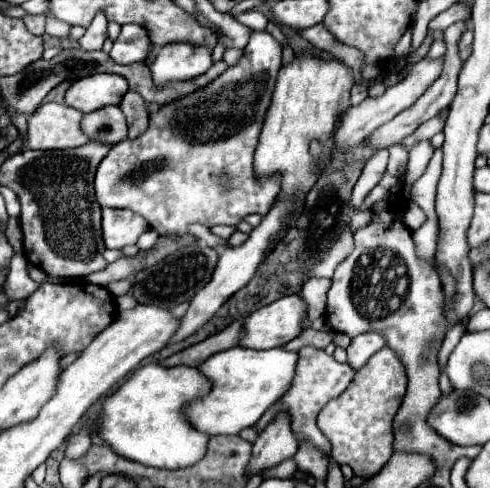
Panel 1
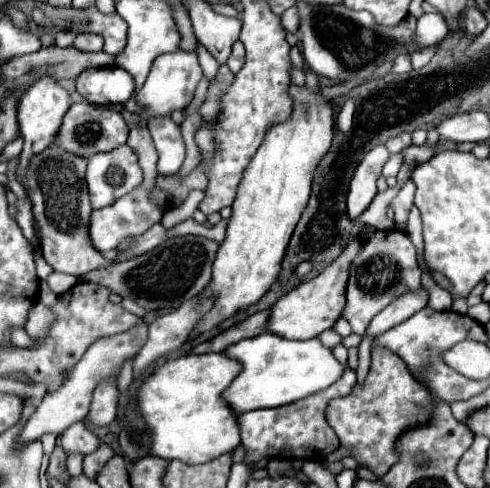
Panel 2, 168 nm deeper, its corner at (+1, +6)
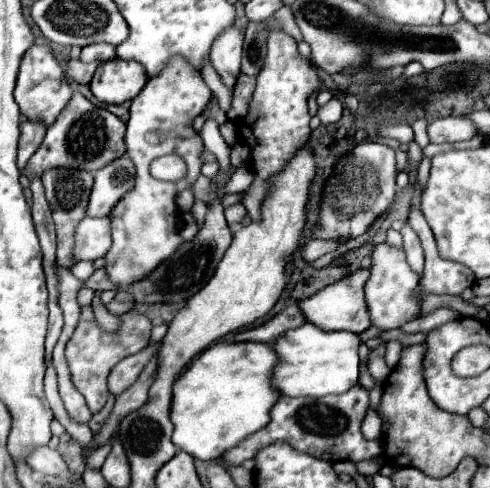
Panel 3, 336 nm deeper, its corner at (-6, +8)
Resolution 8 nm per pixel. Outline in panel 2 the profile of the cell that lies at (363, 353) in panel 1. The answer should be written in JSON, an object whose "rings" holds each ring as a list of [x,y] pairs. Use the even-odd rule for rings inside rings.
{"rings":[[[421,290],[421,292],[409,292],[409,294],[403,294],[399,296],[395,302],[391,302],[383,312],[379,312],[371,324],[367,326],[365,330],[365,336],[369,338],[377,338],[381,336],[385,330],[391,330],[393,326],[405,322],[407,318],[411,318],[415,312],[419,312],[421,308],[427,306],[427,300],[429,300],[429,294],[427,290]]]}

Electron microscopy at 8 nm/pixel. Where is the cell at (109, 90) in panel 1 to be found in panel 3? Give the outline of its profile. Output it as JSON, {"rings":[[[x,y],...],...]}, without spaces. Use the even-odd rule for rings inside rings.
{"rings":[[[108,60],[102,62],[90,82],[92,94],[106,104],[122,104],[132,100],[148,82],[142,64],[134,60]]]}

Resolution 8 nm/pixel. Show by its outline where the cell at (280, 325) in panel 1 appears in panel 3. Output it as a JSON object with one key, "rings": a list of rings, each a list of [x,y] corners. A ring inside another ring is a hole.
{"rings":[[[358,270],[352,276],[346,276],[342,280],[338,280],[336,284],[326,286],[324,290],[316,292],[314,296],[310,296],[308,300],[304,300],[300,304],[300,310],[304,312],[306,320],[320,326],[322,330],[348,330],[348,332],[364,332],[370,328],[370,316],[368,316],[368,308],[366,308],[366,300],[364,300],[364,284],[368,280],[370,272],[368,270]]]}

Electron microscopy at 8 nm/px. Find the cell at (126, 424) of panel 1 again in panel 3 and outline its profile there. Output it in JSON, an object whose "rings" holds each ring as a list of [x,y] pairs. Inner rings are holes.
{"rings":[[[218,342],[196,356],[174,384],[170,416],[174,424],[174,444],[194,458],[214,460],[246,436],[264,428],[264,424],[268,424],[270,420],[272,404],[276,404],[276,400],[280,398],[280,392],[272,384],[276,364],[278,354],[274,352],[274,348],[260,342]]]}

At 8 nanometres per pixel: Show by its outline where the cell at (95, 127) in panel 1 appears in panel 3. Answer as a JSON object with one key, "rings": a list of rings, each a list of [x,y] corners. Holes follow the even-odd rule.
{"rings":[[[76,92],[66,104],[66,108],[60,112],[60,116],[54,120],[54,124],[48,128],[42,146],[28,160],[22,174],[28,178],[30,176],[40,178],[46,170],[52,168],[86,170],[94,174],[100,168],[104,168],[104,164],[110,164],[112,160],[120,158],[126,152],[124,134],[126,134],[126,124],[118,116],[114,116],[104,108],[94,106],[80,92]]]}

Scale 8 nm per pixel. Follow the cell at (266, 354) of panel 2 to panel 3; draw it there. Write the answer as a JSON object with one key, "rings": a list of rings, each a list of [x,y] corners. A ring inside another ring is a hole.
{"rings":[[[304,324],[302,328],[288,330],[274,344],[280,358],[274,370],[276,388],[284,396],[328,396],[344,394],[358,382],[360,338],[352,332],[320,332],[316,324]]]}

